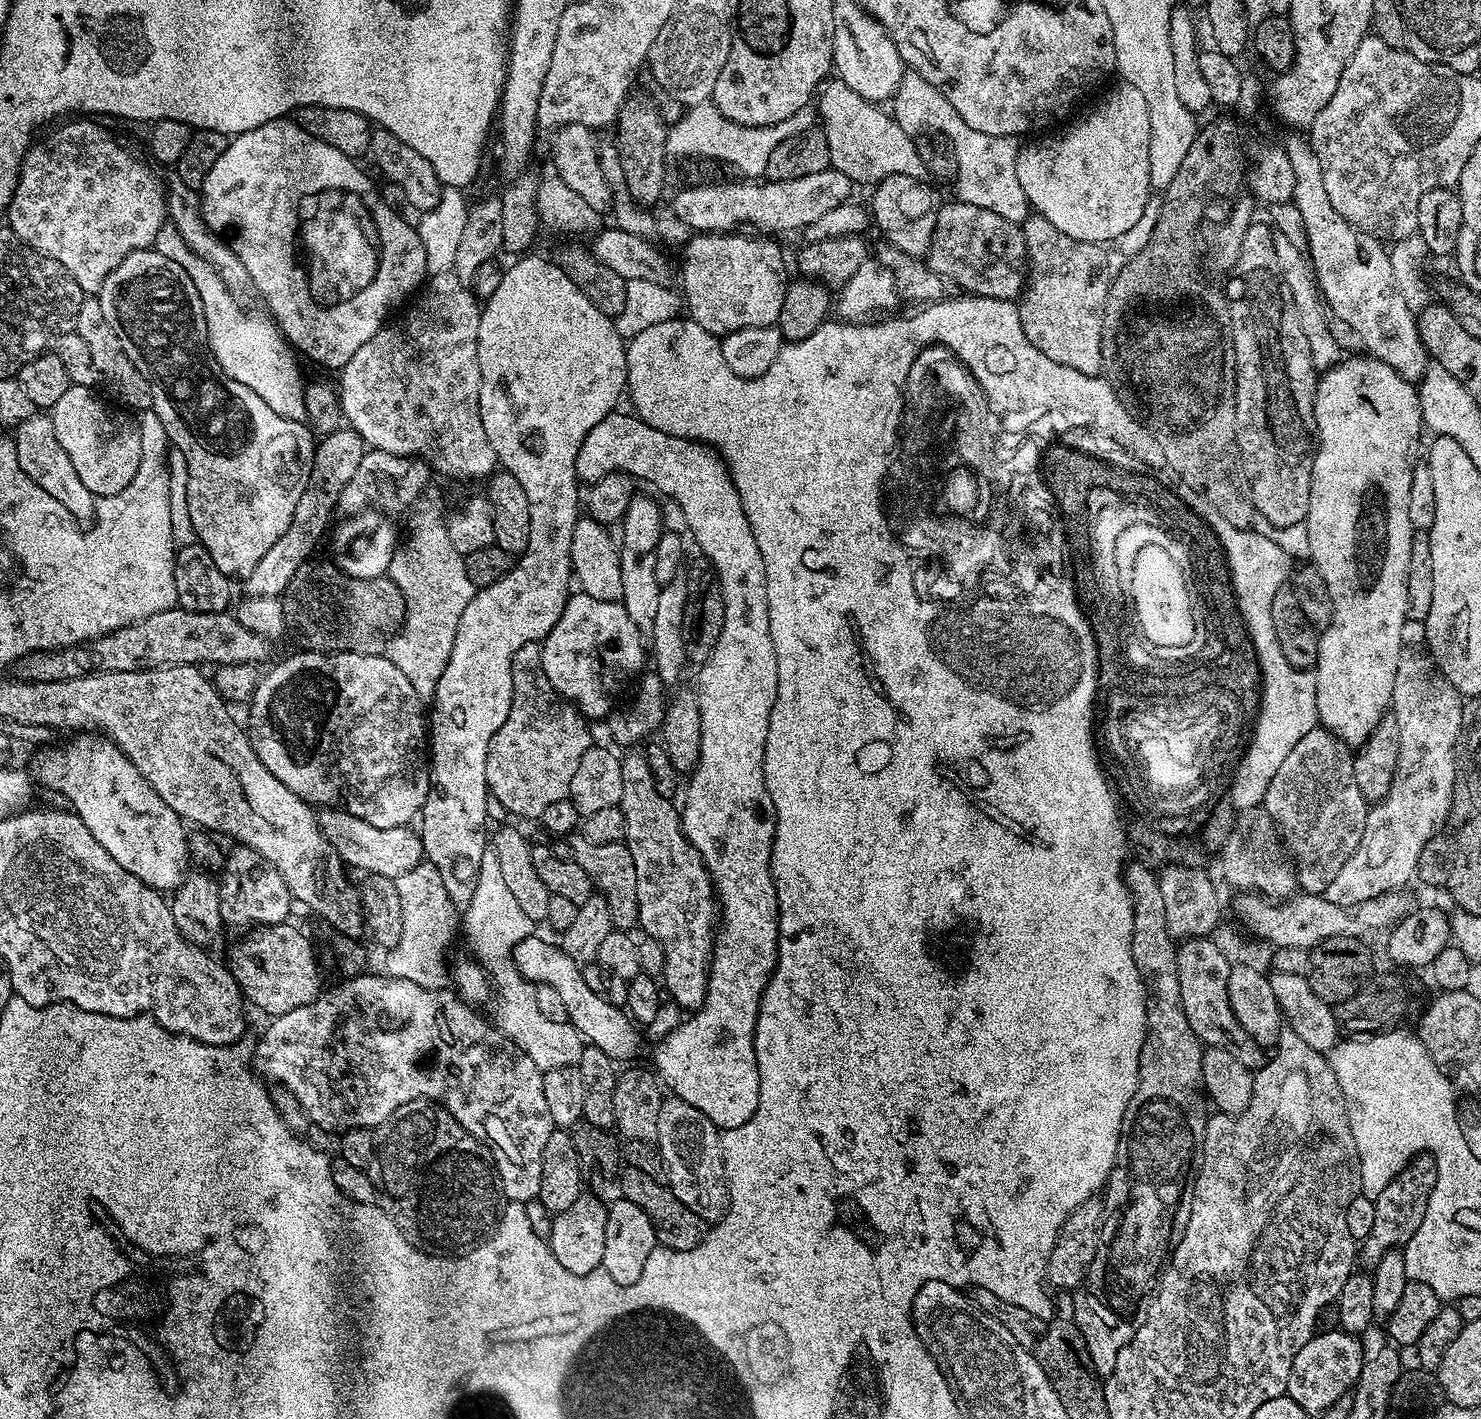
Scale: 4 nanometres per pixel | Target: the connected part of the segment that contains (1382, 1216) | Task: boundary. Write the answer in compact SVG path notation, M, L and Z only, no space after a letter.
M1421 1154L1396 1173L1385 1188L1375 1193L1374 1230L1362 1241L1358 1256L1368 1266L1375 1266L1390 1251L1403 1249L1422 1226L1428 1209L1428 1196L1436 1181L1436 1162L1433 1157Z

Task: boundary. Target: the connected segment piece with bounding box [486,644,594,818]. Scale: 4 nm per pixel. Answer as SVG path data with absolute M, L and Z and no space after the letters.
M527 644L514 654L512 663L514 690L510 702L510 714L506 714L506 722L494 734L486 754L486 782L491 799L496 800L508 812L516 816L532 816L538 818L546 806L554 802L568 799L570 778L574 778L574 770L578 770L578 762L582 762L582 754L593 747L592 732L589 721L576 709L569 700L558 694L554 686L550 686L550 678L546 678L546 670L542 670L542 654L540 644Z

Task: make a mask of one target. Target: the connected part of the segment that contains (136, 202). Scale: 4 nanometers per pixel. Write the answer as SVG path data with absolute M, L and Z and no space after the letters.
M72 118L61 123L59 125L61 128L57 132L50 133L41 144L40 141L33 143L27 156L24 157L24 164L20 168L20 177L14 190L14 198L10 202L6 213L6 219L8 219L6 224L7 227L12 229L13 237L19 243L28 244L35 252L41 252L43 256L47 256L48 259L62 265L70 274L70 278L74 278L74 282L78 282L78 286L85 294L99 293L102 282L106 282L110 270L114 270L114 266L118 266L118 262L122 262L122 258L126 258L143 248L152 248L158 234L164 229L164 225L168 220L168 201L166 199L166 188L162 180L160 184L159 178L146 165L139 164L118 141L112 140L111 134L100 124L103 123L95 122L90 118Z

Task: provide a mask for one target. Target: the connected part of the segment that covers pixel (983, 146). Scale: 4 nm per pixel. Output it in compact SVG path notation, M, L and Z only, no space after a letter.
M911 70L905 71L894 97L895 104L895 120L906 130L906 134L915 138L939 134L948 140L957 156L959 176L955 178L954 186L960 191L959 199L963 203L994 210L994 214L1002 214L1002 218L1023 225L1030 215L1030 205L1022 190L1022 182L1018 182L1016 159L1020 157L1021 145L1017 137L991 136L970 130L943 91Z

